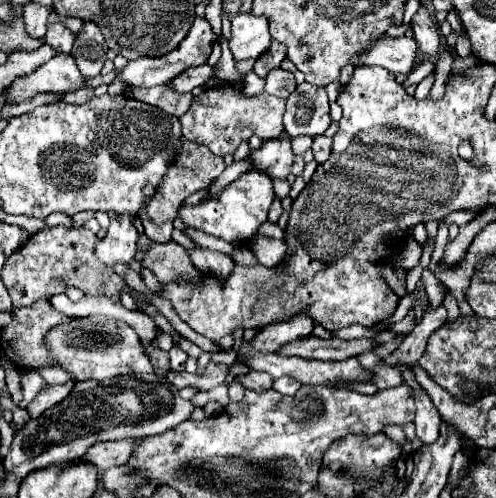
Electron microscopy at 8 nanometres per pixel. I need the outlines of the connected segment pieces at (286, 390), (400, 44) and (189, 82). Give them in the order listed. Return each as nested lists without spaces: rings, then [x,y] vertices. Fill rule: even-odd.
[[[282,376],[282,378],[278,378],[278,380],[274,382],[274,390],[282,392],[282,394],[288,394],[288,396],[294,396],[294,392],[298,392],[300,386],[302,386],[302,384],[300,384],[298,380],[294,380],[292,376]]]
[[[378,38],[374,48],[368,54],[362,54],[352,64],[366,64],[366,66],[382,66],[390,72],[408,74],[416,66],[418,44],[414,38]]]
[[[210,64],[188,68],[186,72],[182,72],[182,76],[178,76],[178,80],[174,80],[174,90],[190,92],[196,86],[204,86],[214,76],[216,76],[216,66],[210,66]]]

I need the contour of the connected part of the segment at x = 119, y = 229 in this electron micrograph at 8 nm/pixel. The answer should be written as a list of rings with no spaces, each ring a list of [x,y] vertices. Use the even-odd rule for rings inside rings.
[[[116,216],[108,226],[108,234],[96,242],[96,258],[110,268],[132,262],[136,254],[136,240],[138,232],[132,224],[132,216]]]

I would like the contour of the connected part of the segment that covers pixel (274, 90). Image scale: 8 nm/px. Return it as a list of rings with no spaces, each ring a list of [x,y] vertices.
[[[274,68],[268,76],[266,76],[266,92],[278,98],[288,98],[292,94],[292,90],[296,88],[296,80],[294,74],[282,68]]]

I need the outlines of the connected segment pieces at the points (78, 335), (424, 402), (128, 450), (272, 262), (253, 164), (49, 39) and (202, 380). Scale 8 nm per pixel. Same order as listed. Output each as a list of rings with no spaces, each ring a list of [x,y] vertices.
[[[68,316],[44,340],[52,358],[76,380],[106,380],[110,376],[154,372],[136,330],[120,320],[98,322],[94,316]]]
[[[400,364],[398,370],[402,372],[404,382],[414,390],[414,402],[416,402],[416,420],[414,420],[414,426],[416,426],[416,434],[418,434],[418,438],[424,444],[430,444],[430,442],[438,440],[438,436],[440,436],[442,418],[440,418],[438,410],[434,408],[428,392],[416,382],[414,368]]]
[[[110,440],[110,442],[98,442],[94,444],[84,458],[84,462],[94,462],[100,472],[114,468],[114,466],[124,466],[128,458],[132,456],[132,450],[138,440]]]
[[[256,236],[256,242],[250,246],[250,250],[258,258],[258,262],[262,266],[268,266],[268,268],[280,266],[286,260],[286,254],[288,254],[286,244],[282,240],[264,238],[264,236]]]
[[[290,138],[264,140],[258,150],[250,150],[246,162],[250,164],[250,170],[258,170],[258,172],[264,170],[272,178],[286,180],[286,176],[292,170],[292,164],[294,164],[292,140]]]
[[[50,24],[46,32],[46,44],[50,44],[56,52],[70,52],[74,44],[74,34],[62,24]]]
[[[208,362],[204,374],[188,374],[188,372],[174,374],[174,372],[170,372],[166,378],[168,378],[170,384],[174,384],[176,388],[194,386],[194,388],[198,388],[198,390],[210,390],[210,388],[220,386],[220,384],[226,380],[228,372],[230,372],[230,366],[228,366],[228,364]]]

